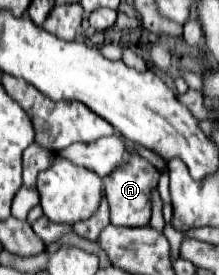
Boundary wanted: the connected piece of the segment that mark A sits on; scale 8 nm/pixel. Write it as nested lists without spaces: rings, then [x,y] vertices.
[[[129,154],[125,166],[119,166],[111,178],[103,178],[105,196],[111,208],[111,224],[115,226],[145,226],[151,218],[151,188],[157,186],[157,168],[141,158],[139,154]]]

